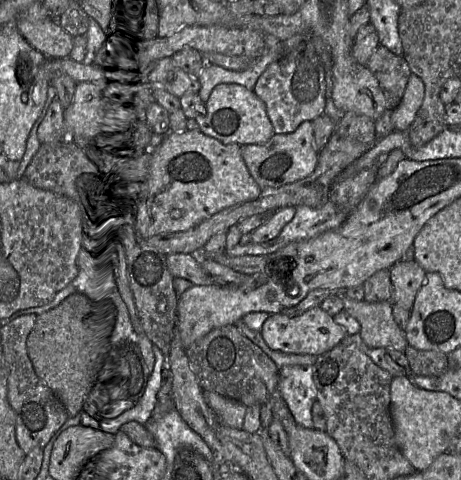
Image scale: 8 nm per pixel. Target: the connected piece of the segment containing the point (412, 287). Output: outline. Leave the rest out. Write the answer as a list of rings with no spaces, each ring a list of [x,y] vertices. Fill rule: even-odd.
[[[400,260],[389,268],[393,285],[392,303],[411,311],[426,271],[416,260]]]

